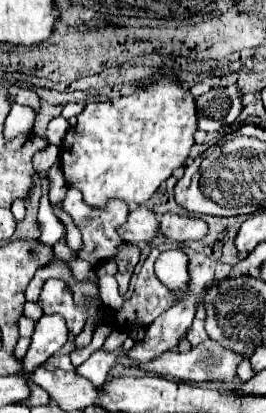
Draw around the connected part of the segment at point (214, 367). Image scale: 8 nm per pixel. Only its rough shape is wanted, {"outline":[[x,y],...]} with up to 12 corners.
{"outline":[[213,340],[135,364],[115,364],[179,380],[235,382],[243,360]]}

